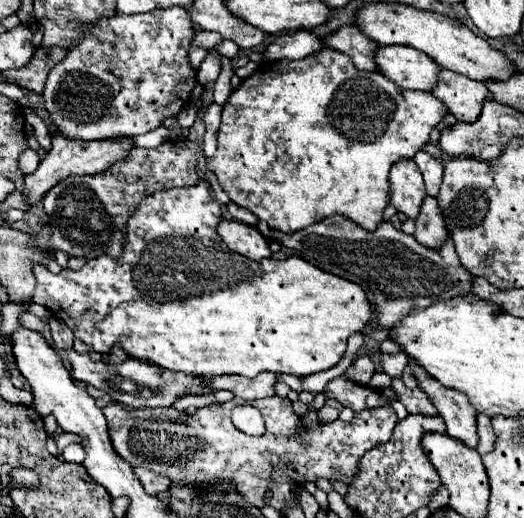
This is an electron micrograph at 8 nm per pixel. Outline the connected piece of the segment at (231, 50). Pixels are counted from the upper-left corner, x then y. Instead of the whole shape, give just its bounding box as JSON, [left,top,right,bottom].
[216,41,238,59]

